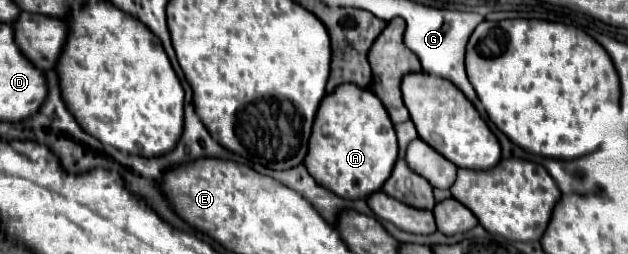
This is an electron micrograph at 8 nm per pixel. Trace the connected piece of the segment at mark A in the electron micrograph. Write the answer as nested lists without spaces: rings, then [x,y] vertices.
[[[342,84],[332,94],[326,94],[322,98],[316,120],[314,120],[310,144],[308,144],[308,156],[304,160],[304,166],[310,170],[312,178],[320,186],[334,190],[334,194],[348,200],[366,200],[374,192],[382,190],[384,182],[392,174],[396,160],[398,160],[398,142],[396,142],[394,124],[390,122],[386,108],[382,106],[380,98],[376,98],[374,92],[352,86],[352,84]]]

